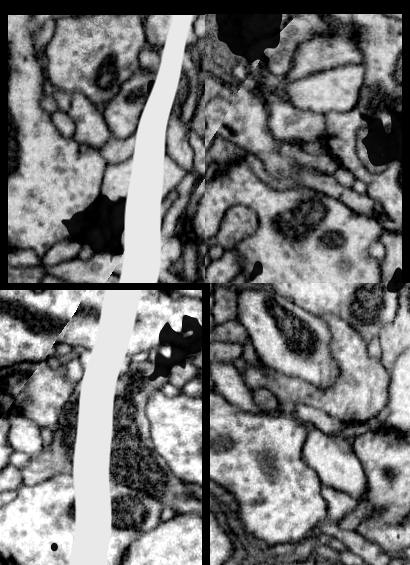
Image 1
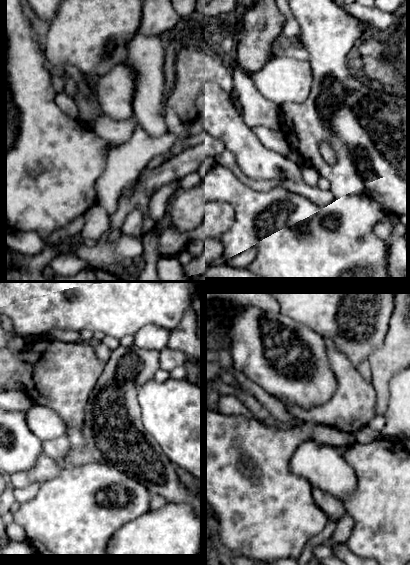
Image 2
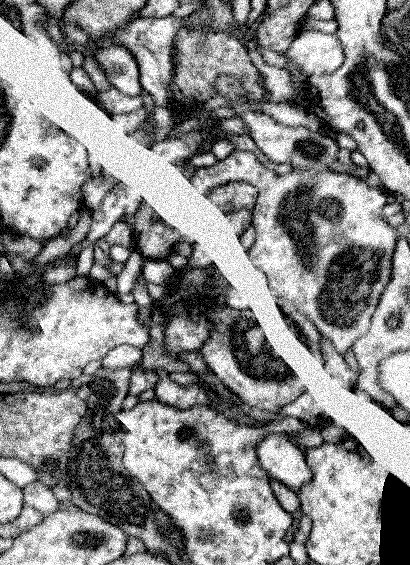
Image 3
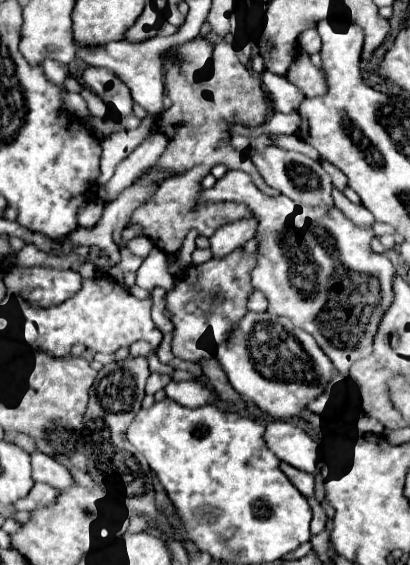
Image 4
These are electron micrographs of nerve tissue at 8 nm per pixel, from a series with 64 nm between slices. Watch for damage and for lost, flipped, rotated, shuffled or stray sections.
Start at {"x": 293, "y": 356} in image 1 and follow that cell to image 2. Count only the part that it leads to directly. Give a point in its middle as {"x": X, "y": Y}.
{"x": 290, "y": 361}

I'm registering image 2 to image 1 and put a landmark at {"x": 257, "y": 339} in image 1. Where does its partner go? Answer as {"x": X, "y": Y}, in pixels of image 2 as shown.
{"x": 239, "y": 349}

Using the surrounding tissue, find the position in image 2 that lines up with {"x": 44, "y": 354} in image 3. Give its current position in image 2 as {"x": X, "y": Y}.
{"x": 70, "y": 302}

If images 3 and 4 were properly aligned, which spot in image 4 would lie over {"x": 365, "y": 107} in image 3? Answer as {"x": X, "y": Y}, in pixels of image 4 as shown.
{"x": 351, "y": 139}

